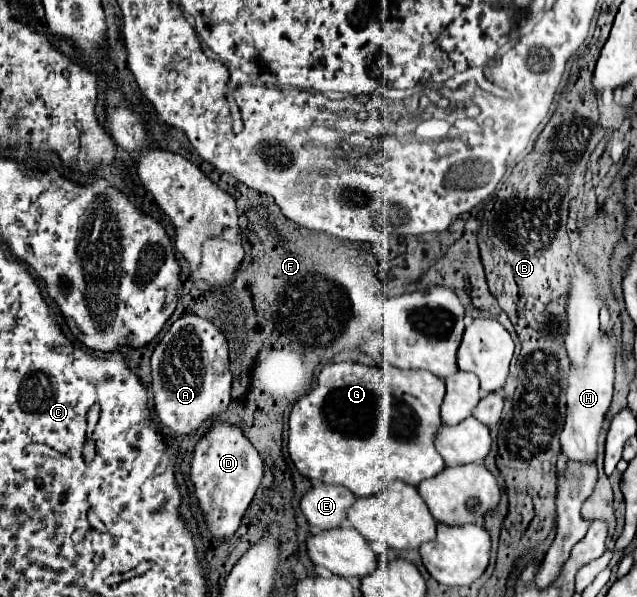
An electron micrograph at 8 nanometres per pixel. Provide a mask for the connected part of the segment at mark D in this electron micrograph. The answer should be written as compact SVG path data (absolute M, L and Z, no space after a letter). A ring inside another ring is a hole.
M214 421L194 447L192 483L200 509L214 537L230 539L240 527L242 515L248 509L264 475L264 463L250 439L230 421Z

